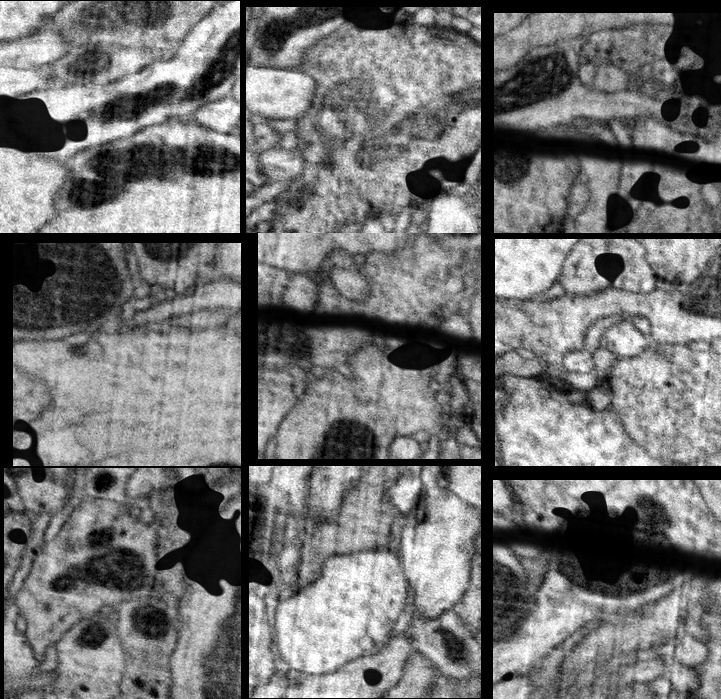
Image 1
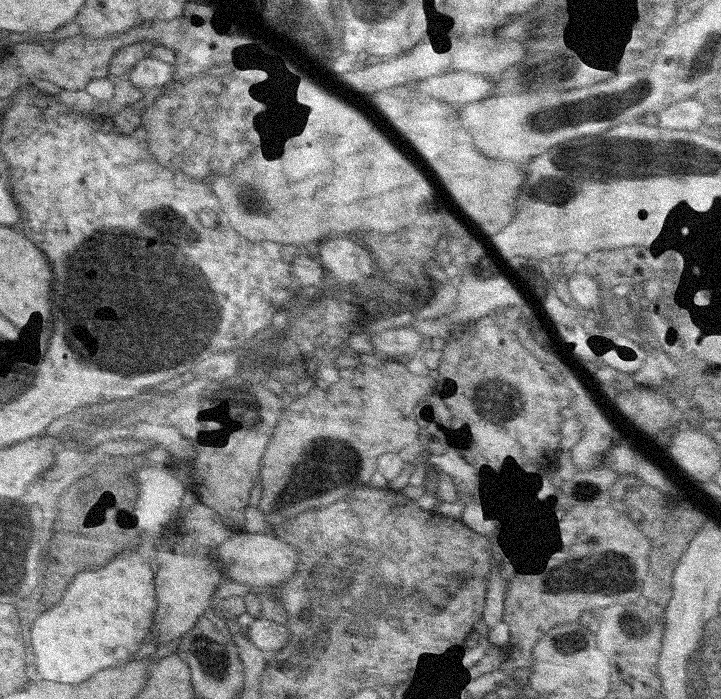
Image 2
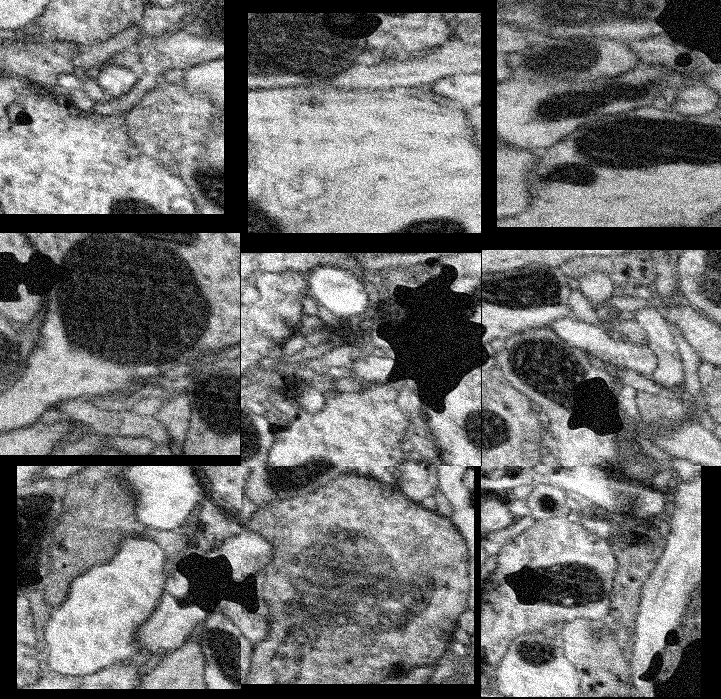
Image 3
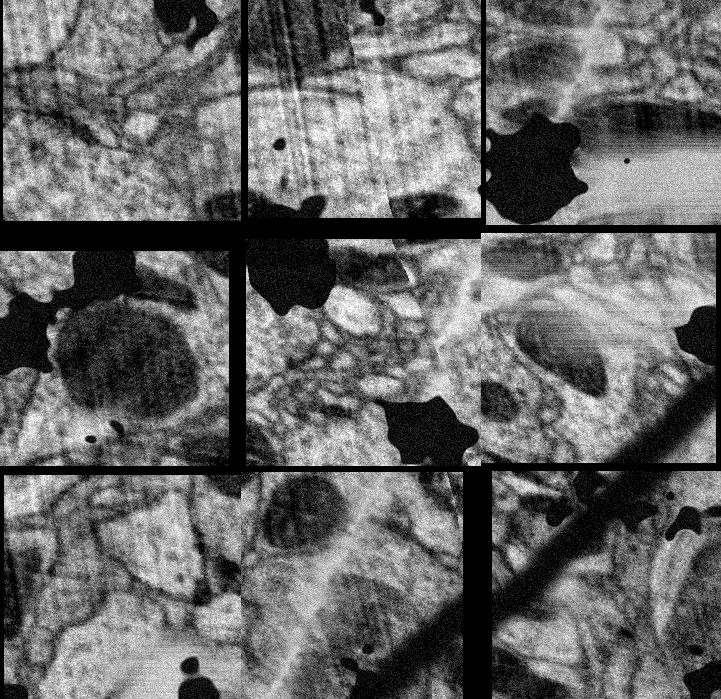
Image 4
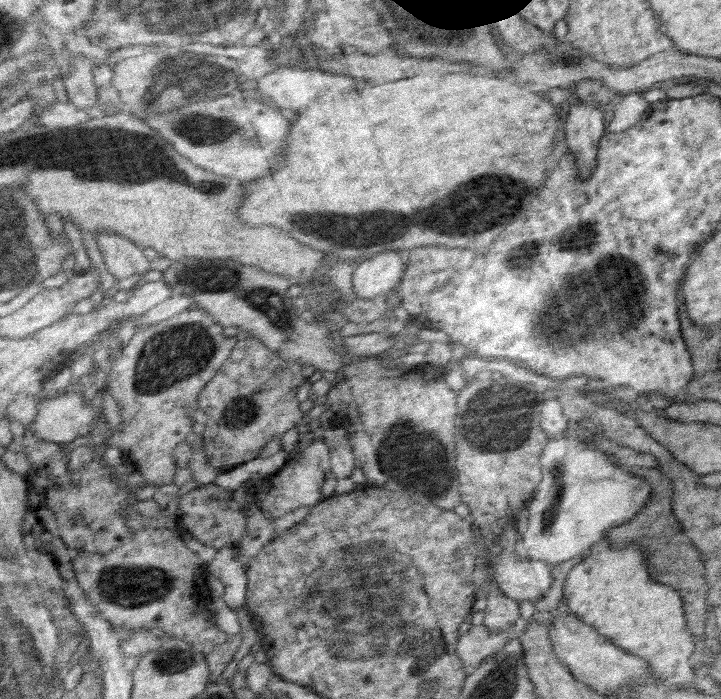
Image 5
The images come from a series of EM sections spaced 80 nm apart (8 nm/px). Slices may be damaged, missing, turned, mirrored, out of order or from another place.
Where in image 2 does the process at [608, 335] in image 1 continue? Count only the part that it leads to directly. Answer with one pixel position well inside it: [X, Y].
[149, 75]

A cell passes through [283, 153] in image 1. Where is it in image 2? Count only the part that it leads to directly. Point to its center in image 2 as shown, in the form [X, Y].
[269, 636]

